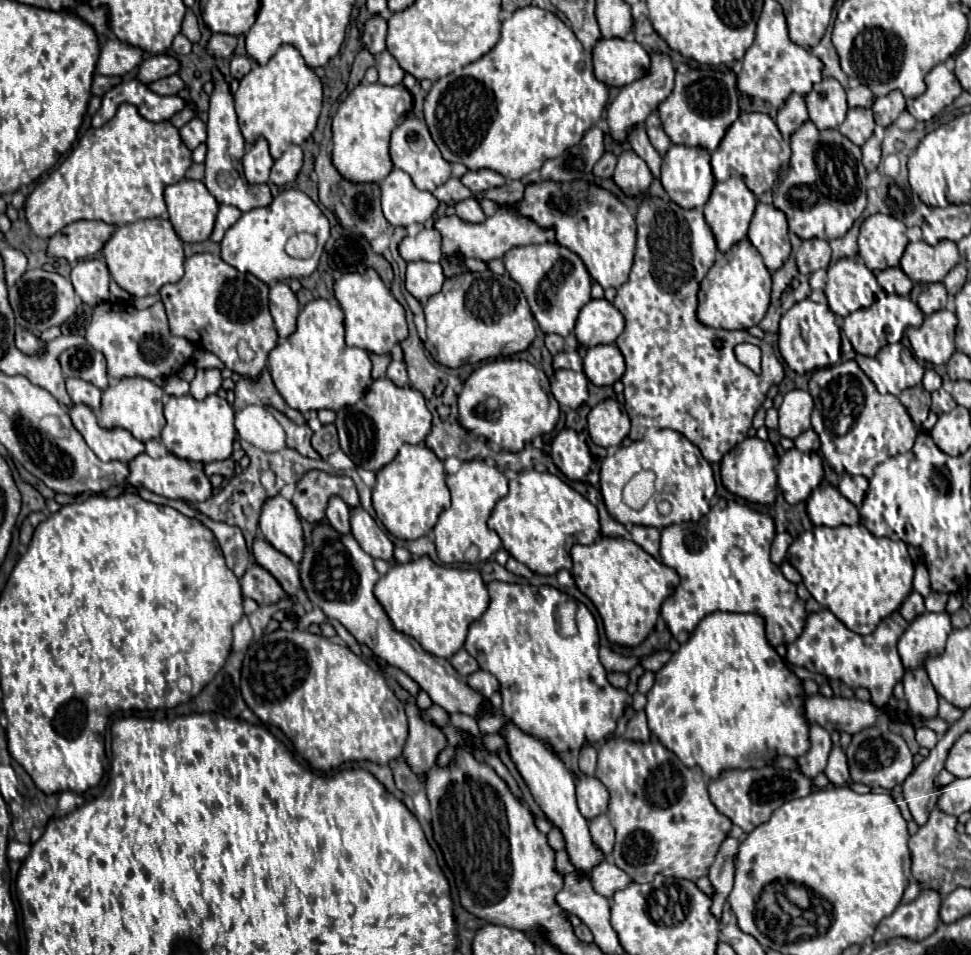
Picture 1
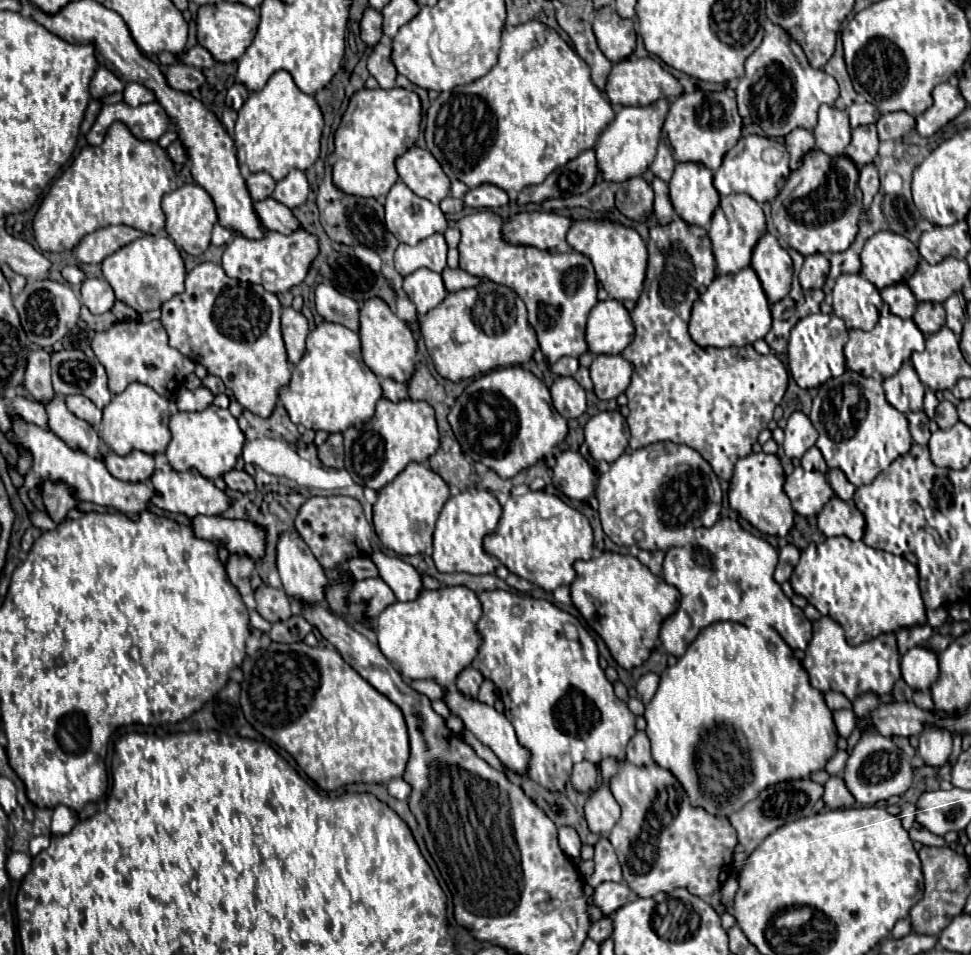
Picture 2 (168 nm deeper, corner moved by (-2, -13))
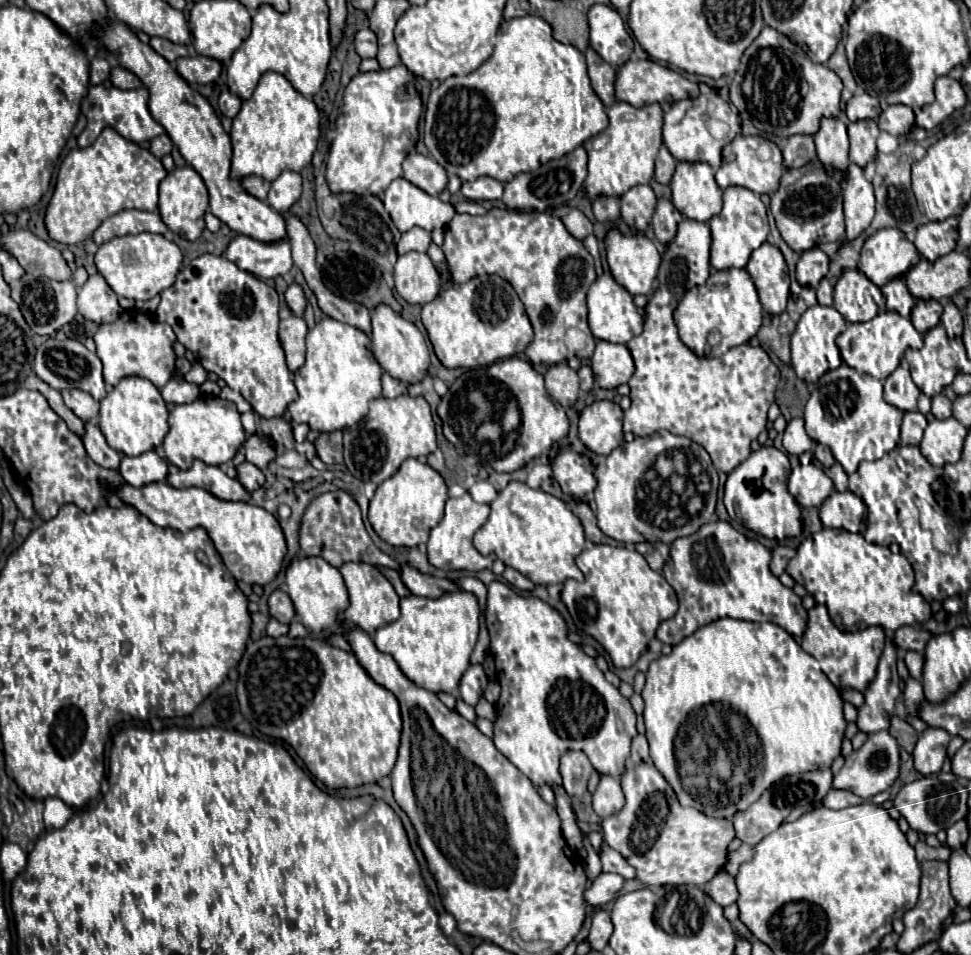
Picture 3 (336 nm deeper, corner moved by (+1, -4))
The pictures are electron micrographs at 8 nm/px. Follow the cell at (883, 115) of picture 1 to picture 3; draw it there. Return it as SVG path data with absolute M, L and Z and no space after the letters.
M904 104L884 106L882 114L878 116L878 128L894 136L908 134L912 130L912 124L914 124L914 112Z

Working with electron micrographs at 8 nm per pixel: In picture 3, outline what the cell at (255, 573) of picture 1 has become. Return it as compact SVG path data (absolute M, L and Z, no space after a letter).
M274 590L268 598L268 610L270 616L274 616L278 622L288 624L294 618L294 604L290 600L290 596L284 590Z

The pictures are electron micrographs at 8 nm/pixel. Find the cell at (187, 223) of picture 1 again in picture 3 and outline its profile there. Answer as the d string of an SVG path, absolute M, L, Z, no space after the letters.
M192 166L176 168L160 182L160 202L158 212L162 216L162 222L178 236L186 240L196 240L204 226L204 214L208 210L208 190L200 178L200 174Z

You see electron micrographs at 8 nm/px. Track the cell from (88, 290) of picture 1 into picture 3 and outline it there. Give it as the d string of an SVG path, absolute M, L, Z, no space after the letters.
M102 274L88 276L86 284L78 292L78 310L84 318L96 324L112 322L122 312L116 292L106 284Z

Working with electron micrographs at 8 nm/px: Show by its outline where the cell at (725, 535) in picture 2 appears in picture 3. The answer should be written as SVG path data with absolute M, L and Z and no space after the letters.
M724 520L708 522L698 532L676 538L670 544L670 558L664 564L662 574L676 590L680 610L674 618L664 620L658 626L656 638L676 646L696 628L724 616L750 622L774 622L788 634L800 638L808 624L808 612L800 598L770 572L768 564L770 550L758 540L746 538Z

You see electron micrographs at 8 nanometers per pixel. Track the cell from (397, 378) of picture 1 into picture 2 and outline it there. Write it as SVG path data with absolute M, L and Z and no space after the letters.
M383 379L381 387L383 387L383 397L389 401L401 401L401 399L409 397L405 383L397 383L393 379Z

